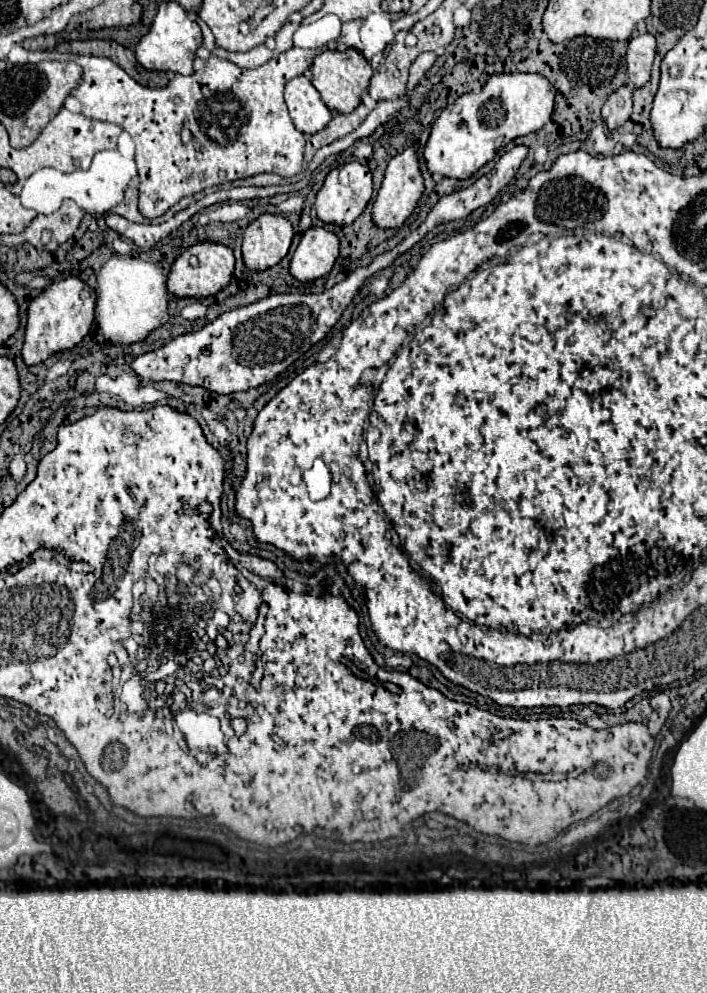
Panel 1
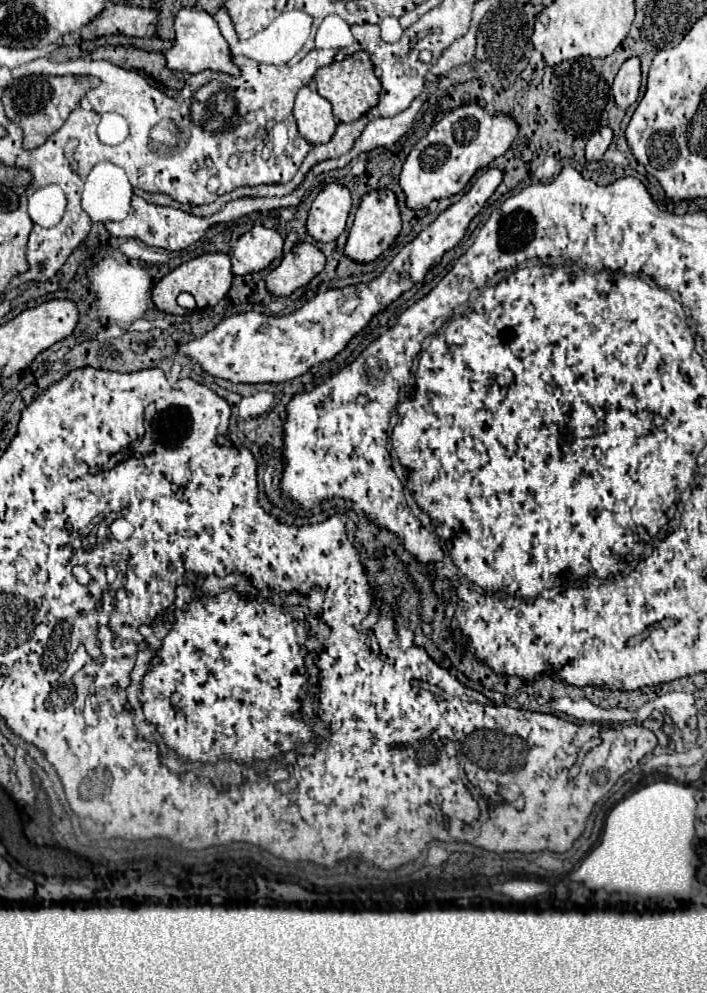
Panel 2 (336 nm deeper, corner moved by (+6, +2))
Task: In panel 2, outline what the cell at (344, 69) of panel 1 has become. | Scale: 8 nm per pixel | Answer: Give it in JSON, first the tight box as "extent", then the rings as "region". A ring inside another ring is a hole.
{"extent":[315,52,381,122],"region":[[[355,52],[341,62],[333,62],[325,68],[321,68],[315,76],[317,90],[323,98],[327,98],[333,106],[333,114],[341,122],[353,122],[359,120],[363,114],[367,114],[377,102],[379,102],[379,92],[381,92],[381,82],[373,74],[373,62],[367,52]]]}

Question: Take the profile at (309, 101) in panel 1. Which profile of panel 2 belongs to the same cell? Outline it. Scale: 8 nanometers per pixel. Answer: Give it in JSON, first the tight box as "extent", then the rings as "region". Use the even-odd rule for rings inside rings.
{"extent":[293,86,337,144],"region":[[[309,86],[299,90],[293,114],[301,136],[309,144],[325,144],[335,134],[337,118],[331,112],[331,104]]]}

